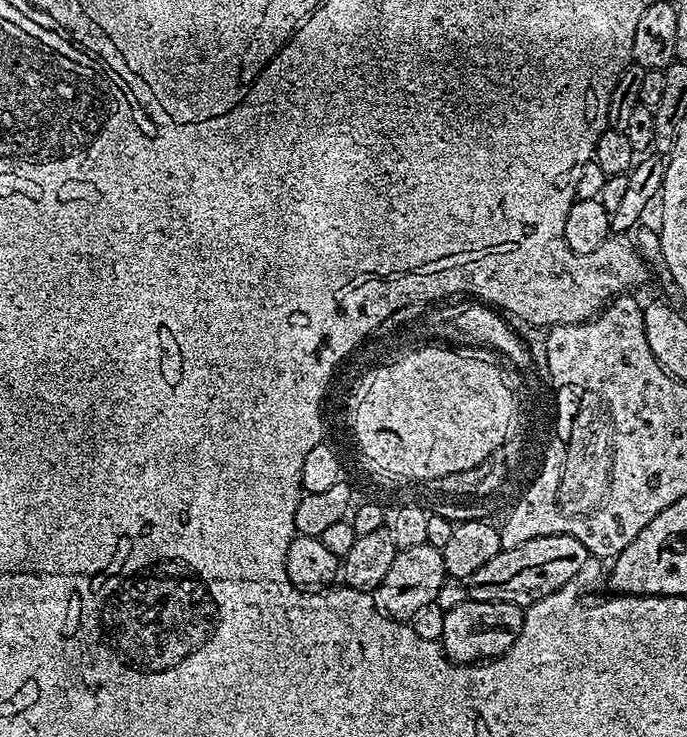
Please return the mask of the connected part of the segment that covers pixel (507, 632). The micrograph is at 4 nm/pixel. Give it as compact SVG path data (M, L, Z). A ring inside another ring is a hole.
M465 599L464 604L456 604L444 616L440 624L439 643L445 656L456 664L474 664L483 660L495 660L510 646L514 646L516 636L522 634L524 608L519 604L501 604L495 600Z

